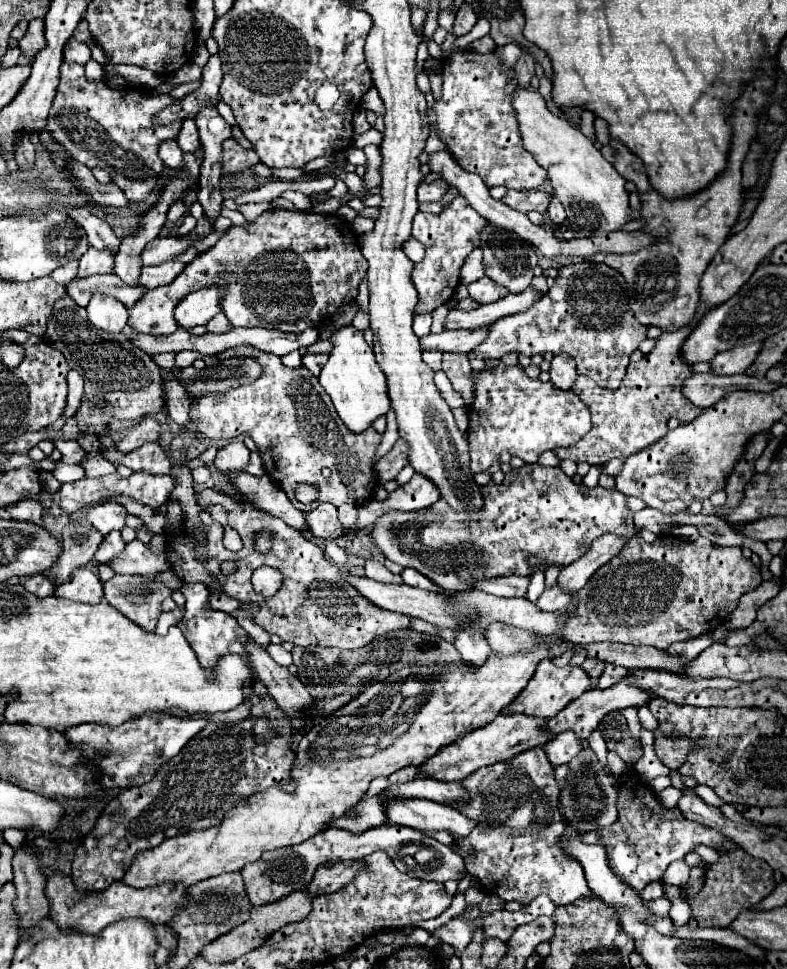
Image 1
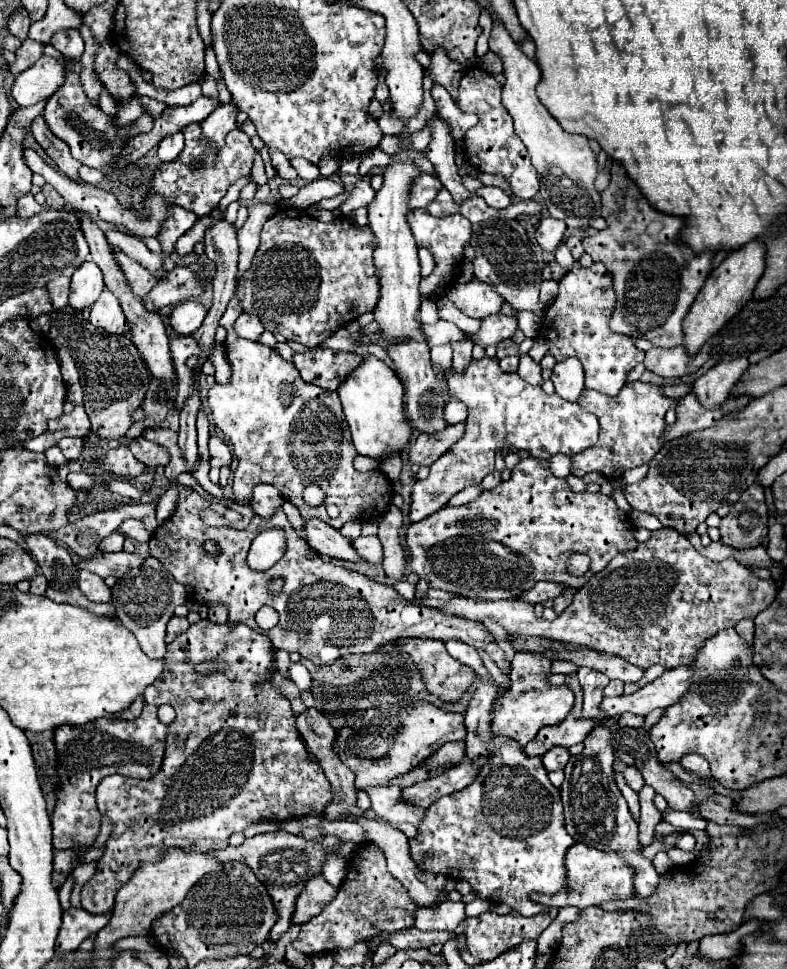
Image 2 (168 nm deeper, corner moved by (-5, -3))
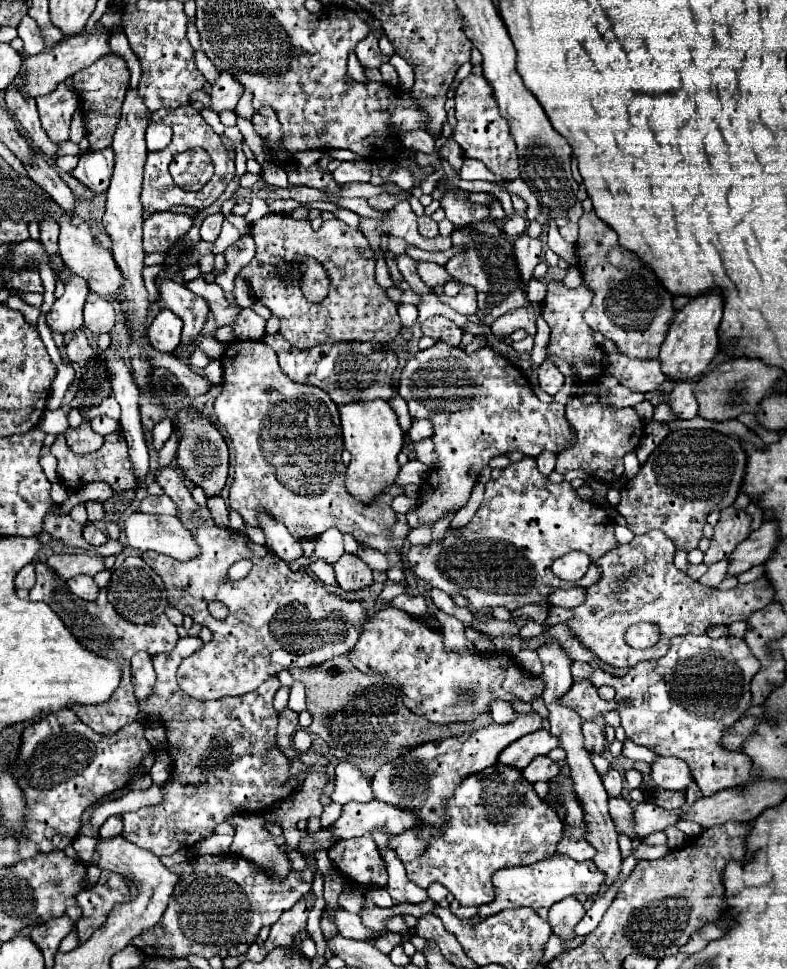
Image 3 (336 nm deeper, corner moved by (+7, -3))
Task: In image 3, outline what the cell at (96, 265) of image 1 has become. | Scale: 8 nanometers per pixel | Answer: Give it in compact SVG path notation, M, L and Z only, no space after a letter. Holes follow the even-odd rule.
M69 275L65 281L65 293L53 303L47 315L47 325L53 331L67 333L83 325L83 303L87 299L89 287L79 275Z

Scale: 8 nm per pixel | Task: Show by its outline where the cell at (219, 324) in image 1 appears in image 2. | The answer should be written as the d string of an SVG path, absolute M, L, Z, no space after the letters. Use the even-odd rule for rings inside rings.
M243 313L243 315L235 321L235 331L237 331L241 337L245 337L245 339L257 341L257 339L261 337L261 333L265 331L265 327L263 327L263 323L261 323L259 317Z

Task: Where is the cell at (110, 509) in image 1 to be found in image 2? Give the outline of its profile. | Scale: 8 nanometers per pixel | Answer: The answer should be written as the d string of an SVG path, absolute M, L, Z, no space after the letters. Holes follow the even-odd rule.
M127 519L121 523L121 531L125 537L137 539L139 543L149 543L151 539L151 531L145 529L145 525L139 519Z

